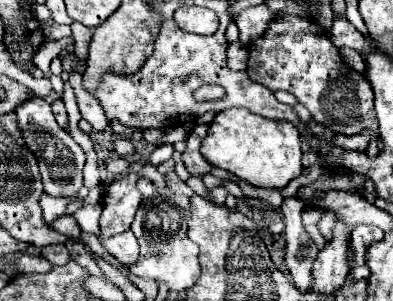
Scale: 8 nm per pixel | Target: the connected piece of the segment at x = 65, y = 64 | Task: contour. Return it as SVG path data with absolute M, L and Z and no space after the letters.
M66 54L66 56L60 56L60 62L62 62L62 70L64 70L64 72L80 72L80 74L84 74L86 60L76 58L76 54Z

